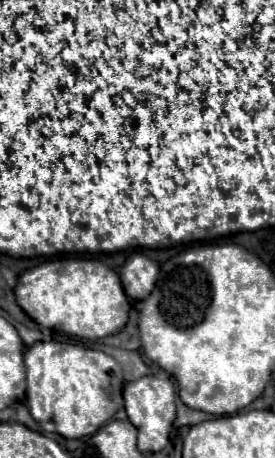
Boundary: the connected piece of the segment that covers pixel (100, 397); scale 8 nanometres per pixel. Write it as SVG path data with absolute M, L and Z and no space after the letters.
M53 340L36 342L26 350L24 366L27 385L26 405L30 408L30 414L40 426L44 426L44 430L58 432L66 439L78 439L94 434L124 404L122 368L118 368L118 364L104 352L94 352L82 346Z

